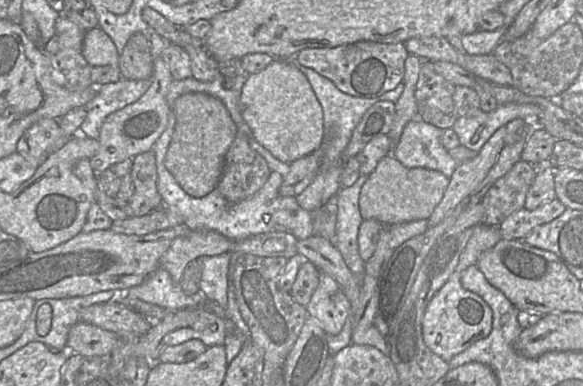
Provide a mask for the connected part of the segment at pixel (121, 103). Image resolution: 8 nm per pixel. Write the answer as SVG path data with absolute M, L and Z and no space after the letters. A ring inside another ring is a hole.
M121 77L117 82L98 86L95 96L85 106L87 114L80 125L79 133L98 140L106 117L127 105L136 102L151 85L151 79L131 80Z

